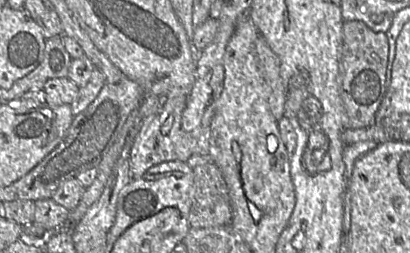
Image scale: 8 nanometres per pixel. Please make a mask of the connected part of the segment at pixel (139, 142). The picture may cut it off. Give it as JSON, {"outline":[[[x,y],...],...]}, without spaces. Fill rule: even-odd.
{"outline":[[[175,89],[166,96],[161,111],[144,122],[134,139],[130,153],[131,178],[139,179],[151,167],[169,161],[186,162],[192,155],[208,156],[209,127],[199,127],[193,132],[182,128],[182,113],[189,91]]]}

